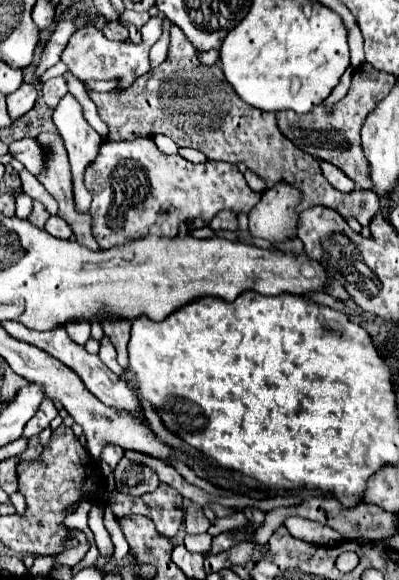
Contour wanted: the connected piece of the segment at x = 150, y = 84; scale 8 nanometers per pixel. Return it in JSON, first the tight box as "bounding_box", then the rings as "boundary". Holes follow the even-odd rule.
{"bounding_box":[89,26,381,226],"boundary":[[[171,26],[169,56],[161,66],[139,76],[127,90],[103,94],[89,92],[89,98],[95,100],[101,120],[109,126],[109,140],[117,142],[165,134],[175,140],[177,146],[203,152],[207,160],[223,160],[231,164],[243,162],[265,180],[267,190],[277,182],[295,186],[301,192],[301,204],[297,210],[327,206],[337,210],[343,218],[353,216],[361,226],[369,226],[373,214],[381,208],[377,194],[371,190],[353,190],[343,194],[329,186],[321,174],[319,162],[281,136],[271,112],[261,112],[245,104],[225,80],[219,64],[201,64],[197,52],[177,26]],[[213,122],[219,122],[219,126],[213,128]]]}

